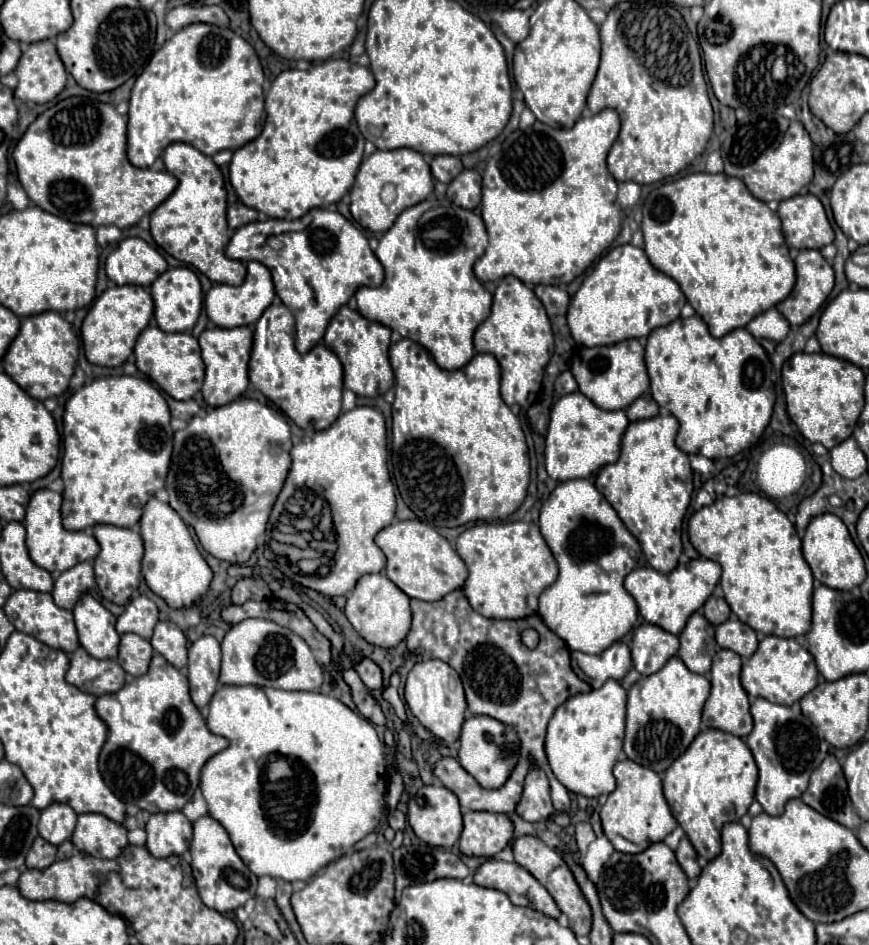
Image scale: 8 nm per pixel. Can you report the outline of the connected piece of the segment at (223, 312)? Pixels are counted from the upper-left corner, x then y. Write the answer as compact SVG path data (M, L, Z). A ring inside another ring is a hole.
M249 261L247 263L247 279L239 287L231 285L213 285L205 297L205 311L207 317L217 325L217 327L239 327L239 325L255 325L261 313L271 305L275 297L271 273L265 265L259 261Z

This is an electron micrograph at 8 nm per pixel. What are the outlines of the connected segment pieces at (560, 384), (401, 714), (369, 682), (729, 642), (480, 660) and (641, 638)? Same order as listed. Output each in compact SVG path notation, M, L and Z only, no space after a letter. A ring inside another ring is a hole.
M563 371L563 373L557 377L557 381L555 381L555 391L557 391L557 395L565 395L565 393L577 391L577 381L575 381L575 377L573 377L571 371Z
M394 672L390 679L389 687L383 689L382 697L389 702L391 707L394 709L396 715L404 722L408 723L406 711L404 708L404 704L401 701L398 694L398 687L400 684L400 674L398 672Z
M361 657L357 663L353 663L353 669L357 671L357 675L361 677L361 681L365 683L367 689L381 689L383 687L383 673L373 659Z
M729 619L717 627L717 643L721 648L731 649L743 659L749 659L755 653L759 641L755 631L749 625L737 619Z
M455 589L435 603L411 599L411 611L413 625L405 639L411 653L423 659L431 657L449 663L463 681L469 711L473 715L489 715L515 727L521 739L521 759L501 789L483 789L455 757L441 757L435 763L433 775L459 797L461 807L465 809L513 813L521 795L523 779L531 769L531 759L537 767L549 767L543 741L553 711L569 697L591 691L591 687L573 673L569 663L569 647L541 621L539 615L517 621L487 619L471 609L461 589ZM525 629L535 629L539 633L541 641L535 649L525 647L521 641L519 633Z
M643 623L633 633L631 643L631 655L633 655L633 667L643 675L653 675L657 669L661 669L679 649L677 635L651 625Z

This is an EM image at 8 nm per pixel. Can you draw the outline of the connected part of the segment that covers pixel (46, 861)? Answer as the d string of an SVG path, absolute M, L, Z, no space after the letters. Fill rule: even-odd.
M37 837L27 853L27 861L25 861L25 867L31 867L31 869L45 869L49 867L53 861L55 861L55 853L57 853L57 847L51 845L49 841L45 841L43 837Z

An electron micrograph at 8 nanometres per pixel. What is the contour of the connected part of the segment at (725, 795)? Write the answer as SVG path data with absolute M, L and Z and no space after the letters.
M701 731L689 749L673 761L663 777L663 793L671 805L677 823L687 833L691 845L707 861L721 853L721 827L727 821L739 821L755 799L757 763L743 739L719 731Z

